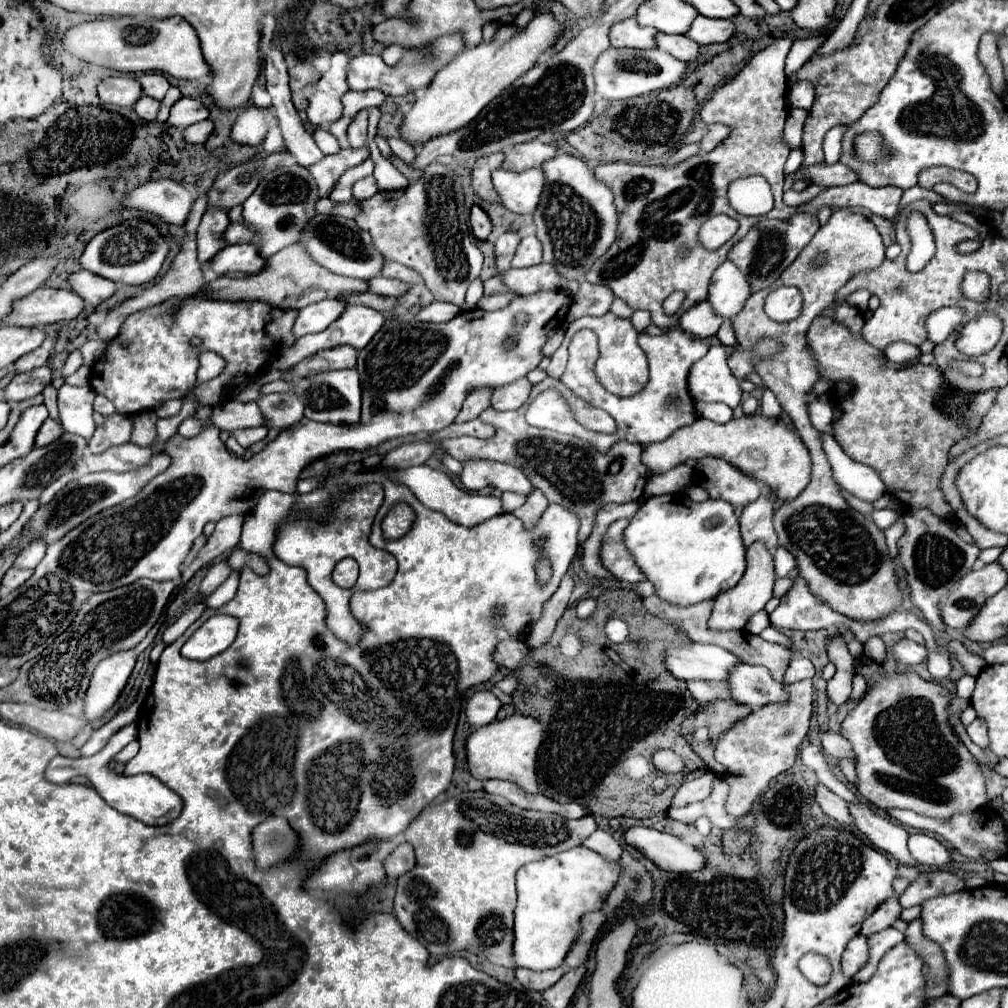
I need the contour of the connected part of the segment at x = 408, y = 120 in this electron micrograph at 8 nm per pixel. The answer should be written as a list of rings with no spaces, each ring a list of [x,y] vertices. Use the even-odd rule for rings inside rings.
[[[541,12],[523,32],[517,32],[515,26],[501,26],[493,42],[481,42],[475,48],[465,48],[457,58],[441,68],[425,92],[411,102],[399,126],[401,138],[409,144],[425,144],[435,136],[461,130],[509,84],[533,68],[541,54],[549,52],[549,44],[553,44],[559,34],[561,28],[557,20],[553,20],[553,14]]]

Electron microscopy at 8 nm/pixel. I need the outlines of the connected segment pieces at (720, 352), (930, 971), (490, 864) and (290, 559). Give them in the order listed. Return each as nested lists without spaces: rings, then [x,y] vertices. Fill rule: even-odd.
[[[711,346],[689,372],[689,392],[701,402],[723,402],[735,408],[741,402],[739,380],[727,366],[725,346]]]
[[[913,920],[909,922],[909,928],[905,932],[905,940],[909,940],[909,944],[913,944],[913,948],[917,948],[919,956],[923,956],[925,960],[925,980],[927,980],[927,998],[939,998],[945,996],[947,990],[947,982],[949,982],[949,974],[947,974],[947,960],[943,956],[943,950],[931,942],[929,938],[923,936],[921,932],[923,920]]]
[[[485,790],[461,792],[439,804],[429,804],[403,832],[405,840],[417,852],[417,866],[397,880],[395,916],[405,932],[421,942],[429,950],[429,954],[447,956],[467,950],[487,958],[497,966],[517,968],[517,964],[513,962],[513,910],[517,898],[515,874],[523,864],[541,860],[543,848],[505,840],[503,820],[511,814],[527,812],[509,804],[505,798],[489,794]]]
[[[361,484],[353,490],[343,492],[339,498],[331,500],[331,504],[329,504],[331,514],[327,518],[317,520],[309,512],[293,512],[293,516],[287,516],[285,522],[275,532],[275,544],[273,544],[275,556],[289,566],[301,566],[307,570],[309,584],[313,586],[313,590],[317,590],[317,594],[327,604],[327,626],[339,640],[345,640],[347,644],[357,644],[357,640],[361,638],[361,632],[363,632],[361,624],[357,624],[357,620],[353,620],[353,616],[349,612],[349,598],[353,596],[353,592],[383,588],[383,586],[391,584],[391,580],[397,572],[397,560],[389,552],[373,548],[367,540],[373,518],[379,510],[381,502],[383,502],[383,486],[381,484]],[[345,556],[355,558],[361,566],[357,586],[349,588],[349,590],[335,586],[331,580],[331,572],[333,572],[335,564],[339,560],[343,560]]]

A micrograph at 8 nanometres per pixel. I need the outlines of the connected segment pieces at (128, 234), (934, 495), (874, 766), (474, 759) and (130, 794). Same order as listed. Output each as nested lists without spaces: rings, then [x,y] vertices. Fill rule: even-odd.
[[[131,218],[93,236],[93,240],[87,244],[81,256],[81,266],[113,282],[145,284],[145,282],[151,282],[159,274],[167,254],[169,254],[167,236],[163,236],[155,224],[143,218]]]
[[[819,316],[813,320],[807,340],[809,340],[811,352],[815,354],[819,362],[821,378],[827,378],[831,384],[837,380],[845,380],[845,378],[853,382],[853,388],[849,390],[849,394],[839,398],[841,416],[833,424],[835,440],[845,450],[845,454],[861,464],[867,464],[879,470],[889,494],[901,500],[903,504],[911,508],[929,508],[939,518],[951,518],[955,512],[939,488],[941,476],[949,460],[949,450],[959,440],[969,438],[973,436],[973,432],[977,432],[983,416],[989,412],[989,408],[995,402],[997,388],[977,392],[977,394],[961,392],[953,388],[945,380],[943,372],[933,364],[919,362],[905,370],[887,368],[885,366],[887,358],[883,350],[871,346],[869,342],[863,340],[861,334],[853,334],[849,328],[833,322],[827,316]]]
[[[869,658],[855,660],[854,668],[856,674],[865,676],[869,690],[841,722],[841,736],[847,738],[857,752],[859,794],[883,810],[897,806],[935,818],[951,818],[953,814],[975,812],[983,806],[987,802],[987,792],[981,766],[959,740],[947,718],[947,706],[951,704],[953,694],[937,682],[923,680],[915,672],[881,674],[881,666]]]
[[[511,716],[477,728],[467,738],[467,764],[477,780],[501,778],[519,784],[529,794],[541,794],[537,780],[537,750],[543,742],[543,726],[531,716]]]
[[[129,724],[125,728],[121,728],[119,732],[115,732],[109,742],[103,746],[103,750],[99,750],[97,754],[93,756],[81,756],[81,758],[67,758],[67,756],[55,756],[47,768],[45,768],[45,776],[49,782],[53,784],[65,784],[69,782],[73,776],[79,776],[79,774],[85,774],[93,788],[99,792],[99,796],[115,810],[123,812],[123,814],[129,814],[137,820],[141,820],[143,824],[149,824],[149,826],[155,826],[157,824],[165,824],[165,820],[169,822],[173,818],[173,814],[181,814],[183,810],[183,800],[173,792],[169,790],[161,780],[157,780],[155,776],[151,774],[137,774],[137,776],[121,776],[121,774],[113,774],[109,770],[109,762],[111,758],[123,748],[127,746],[129,742],[133,742],[137,738],[137,724]]]

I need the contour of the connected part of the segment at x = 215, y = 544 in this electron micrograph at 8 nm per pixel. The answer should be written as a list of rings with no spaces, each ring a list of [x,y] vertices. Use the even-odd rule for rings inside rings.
[[[227,516],[225,520],[219,520],[215,526],[215,532],[207,540],[207,544],[201,548],[197,558],[183,572],[183,584],[187,584],[199,568],[211,564],[217,556],[221,556],[223,552],[237,546],[239,536],[241,536],[241,526],[243,526],[243,516]]]

